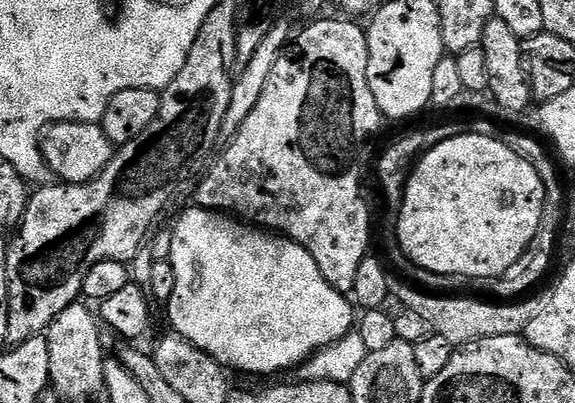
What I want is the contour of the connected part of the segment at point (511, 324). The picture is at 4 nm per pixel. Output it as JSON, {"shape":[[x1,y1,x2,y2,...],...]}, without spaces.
{"shape":[[400,280,402,281,391,282,391,296,402,299,405,310,412,312,413,309,418,316,425,317,433,325,431,328,434,332,442,335,442,339,450,339,454,347,468,345,471,341,487,337,523,334,525,327,537,315,542,315,542,311,546,311,550,300,549,294,545,292,530,298,529,301,520,301,517,305,495,305,492,301,475,301,472,297,460,297,464,295,437,295,407,280]]}

